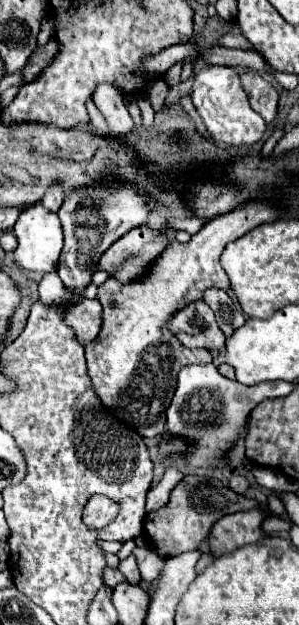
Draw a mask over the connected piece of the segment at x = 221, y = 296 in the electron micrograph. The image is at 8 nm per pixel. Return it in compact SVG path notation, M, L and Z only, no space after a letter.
M209 289L205 291L203 299L209 303L209 307L213 309L215 313L215 319L217 319L217 325L219 329L231 337L235 329L239 329L243 323L245 323L245 317L243 317L243 311L239 309L239 305L229 297L229 293L221 291L221 289Z

